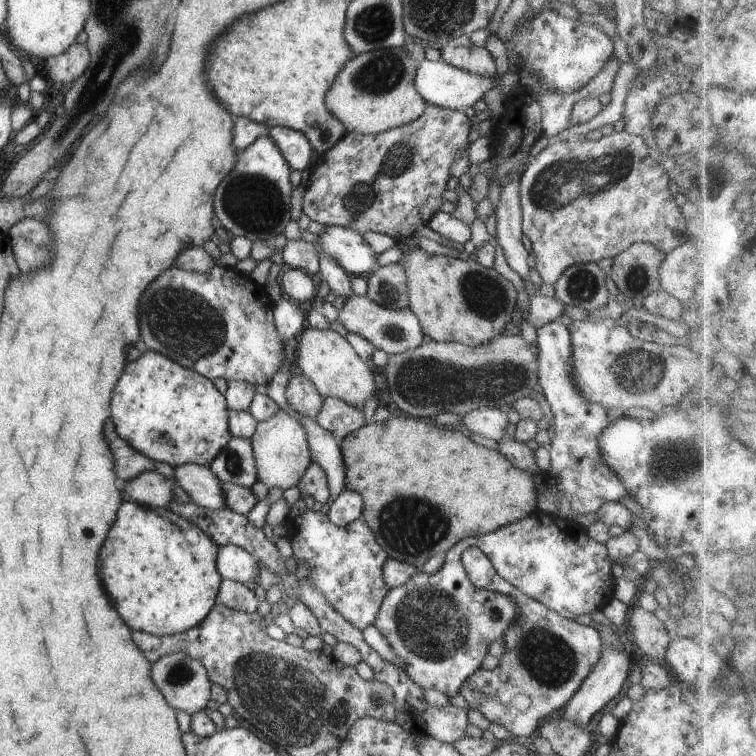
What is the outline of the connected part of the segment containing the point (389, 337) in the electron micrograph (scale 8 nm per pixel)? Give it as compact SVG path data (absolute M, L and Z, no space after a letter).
M366 296L348 297L344 308L338 312L336 318L348 333L354 333L367 339L376 349L384 350L388 356L417 348L425 340L418 318L409 309L386 309L371 302Z

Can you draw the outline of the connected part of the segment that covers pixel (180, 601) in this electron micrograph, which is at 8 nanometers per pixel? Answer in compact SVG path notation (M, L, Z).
M124 501L117 513L117 520L114 524L114 528L108 532L108 540L104 542L104 546L102 546L102 550L100 550L100 558L98 558L98 564L100 564L100 578L102 578L102 584L104 584L106 592L114 598L114 600L112 600L112 602L114 602L114 608L120 612L120 616L124 618L124 622L126 622L132 630L144 630L144 632L150 632L150 634L156 634L156 636L160 637L184 633L190 628L201 624L201 622L205 620L205 617L212 611L212 608L217 604L216 600L219 587L223 582L223 579L216 569L219 547L206 534L203 534L198 529L192 533L191 530L184 530L182 524L184 524L184 522L171 511L160 511L148 506Z

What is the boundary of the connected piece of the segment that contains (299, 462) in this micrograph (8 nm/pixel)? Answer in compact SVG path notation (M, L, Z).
M278 408L275 416L258 423L250 440L258 480L266 484L269 489L277 487L286 491L296 487L313 462L308 440L307 431L301 421L292 416L292 410L285 412Z

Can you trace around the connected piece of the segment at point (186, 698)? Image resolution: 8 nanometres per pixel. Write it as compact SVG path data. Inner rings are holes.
M170 652L168 656L164 656L162 660L158 660L152 666L152 680L156 682L156 686L160 688L160 692L164 694L164 698L168 700L170 706L174 706L176 710L186 710L188 714L194 714L205 710L206 705L211 699L211 688L214 685L208 678L207 670L200 660L188 656L186 652Z

